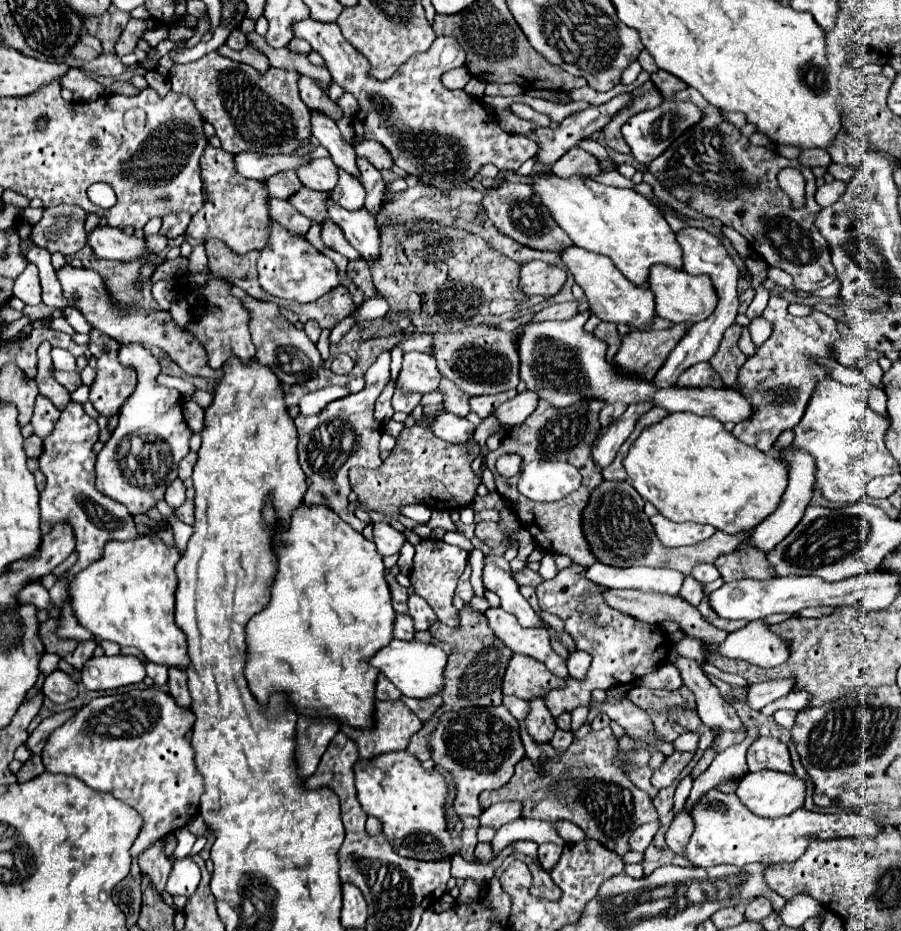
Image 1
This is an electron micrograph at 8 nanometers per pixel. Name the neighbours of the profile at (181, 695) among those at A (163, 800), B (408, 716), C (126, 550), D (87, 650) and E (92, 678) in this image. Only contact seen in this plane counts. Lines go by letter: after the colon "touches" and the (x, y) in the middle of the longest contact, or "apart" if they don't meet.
A: touches (177, 703)
B: apart
C: touches (178, 668)
D: apart
E: apart

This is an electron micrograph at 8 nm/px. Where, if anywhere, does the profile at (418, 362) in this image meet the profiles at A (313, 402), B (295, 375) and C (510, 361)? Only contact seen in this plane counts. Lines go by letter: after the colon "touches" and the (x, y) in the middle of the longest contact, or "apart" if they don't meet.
A: apart
B: apart
C: touches (437, 366)

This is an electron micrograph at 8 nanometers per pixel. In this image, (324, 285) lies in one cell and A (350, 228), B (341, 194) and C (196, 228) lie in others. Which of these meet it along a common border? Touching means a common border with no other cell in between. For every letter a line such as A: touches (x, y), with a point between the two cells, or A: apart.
A: apart
B: apart
C: touches (268, 237)

